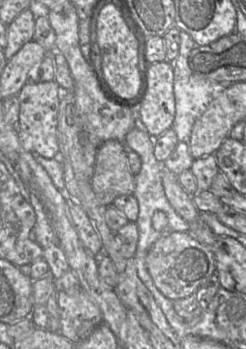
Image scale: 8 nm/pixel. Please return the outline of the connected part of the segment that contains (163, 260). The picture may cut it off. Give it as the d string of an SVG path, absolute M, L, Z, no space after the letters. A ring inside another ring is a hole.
M172 232L159 238L148 251L146 266L155 286L170 300L190 296L215 274L212 251L188 232Z

